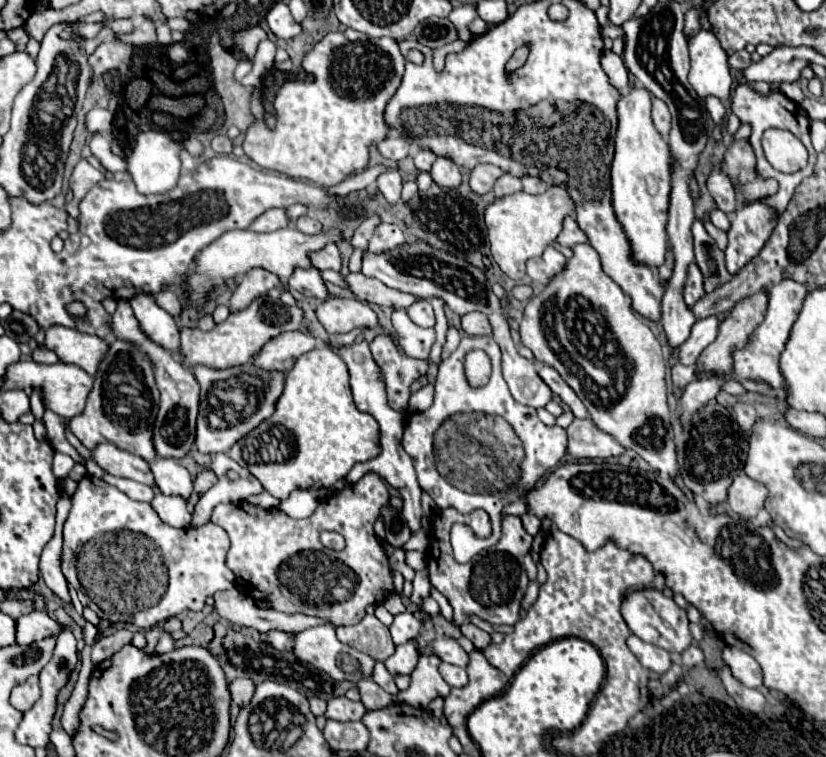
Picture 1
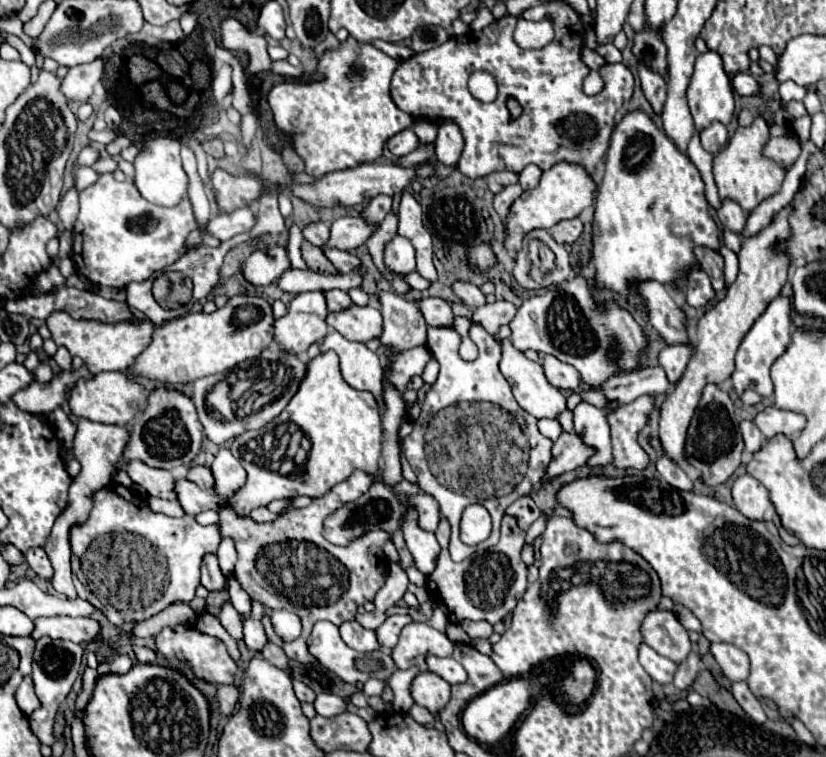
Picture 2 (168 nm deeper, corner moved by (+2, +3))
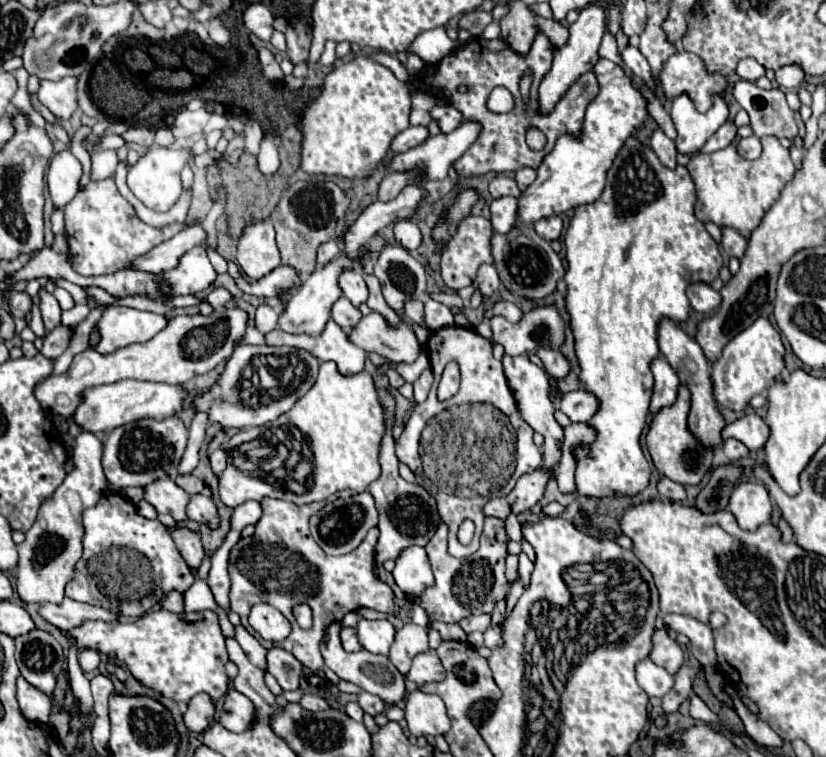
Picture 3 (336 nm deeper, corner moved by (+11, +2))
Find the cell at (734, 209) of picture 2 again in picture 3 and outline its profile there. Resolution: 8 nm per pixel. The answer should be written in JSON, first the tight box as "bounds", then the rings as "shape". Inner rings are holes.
{"bounds":[722,226,748,258],"shape":[[[730,226],[722,228],[722,248],[726,250],[728,256],[742,258],[746,244],[748,244],[748,240],[736,228],[730,228]]]}

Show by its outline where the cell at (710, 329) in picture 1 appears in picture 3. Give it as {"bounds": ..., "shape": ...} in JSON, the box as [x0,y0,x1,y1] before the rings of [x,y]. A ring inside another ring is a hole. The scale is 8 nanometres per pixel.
{"bounds":[650,356,680,412],"shape":[[[662,356],[652,360],[652,372],[654,372],[654,396],[650,402],[650,410],[658,412],[660,408],[674,404],[680,380],[674,368]]]}

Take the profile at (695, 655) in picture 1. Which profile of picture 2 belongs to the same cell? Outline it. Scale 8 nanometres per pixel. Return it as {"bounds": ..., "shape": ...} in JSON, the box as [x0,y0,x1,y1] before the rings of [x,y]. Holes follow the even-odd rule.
{"bounds":[673,653,701,691],"shape":[[[691,653],[683,663],[679,663],[679,669],[675,673],[673,685],[677,691],[687,691],[691,687],[691,683],[695,681],[695,677],[699,675],[701,669],[701,659],[697,653]]]}

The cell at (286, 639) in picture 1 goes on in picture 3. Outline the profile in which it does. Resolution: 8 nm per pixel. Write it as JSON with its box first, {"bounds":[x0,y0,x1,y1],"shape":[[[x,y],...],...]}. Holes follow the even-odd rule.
{"bounds":[228,498,394,672],"shape":[[[264,498],[264,514],[256,524],[254,536],[240,538],[240,542],[230,552],[228,564],[232,580],[230,604],[232,610],[242,618],[244,628],[252,630],[248,624],[248,614],[254,604],[266,602],[278,608],[292,622],[290,638],[278,646],[288,650],[294,658],[298,658],[306,668],[314,672],[324,666],[324,660],[320,656],[320,642],[330,622],[342,620],[346,612],[358,608],[372,608],[386,614],[394,612],[394,594],[390,586],[382,584],[374,572],[374,546],[378,542],[378,528],[372,528],[354,552],[344,556],[328,556],[312,540],[308,528],[310,516],[316,514],[324,504],[326,500],[298,506],[286,500]],[[296,604],[308,604],[312,608],[312,630],[302,630],[296,624],[296,616],[292,612]]]}

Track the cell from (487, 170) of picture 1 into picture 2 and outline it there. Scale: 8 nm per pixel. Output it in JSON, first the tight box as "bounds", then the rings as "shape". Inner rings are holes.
{"bounds":[485,171,519,193],"shape":[[[497,171],[497,173],[487,175],[485,179],[487,179],[487,185],[491,187],[491,191],[493,193],[499,193],[503,187],[517,183],[519,181],[519,175],[517,173],[511,173],[511,171]]]}

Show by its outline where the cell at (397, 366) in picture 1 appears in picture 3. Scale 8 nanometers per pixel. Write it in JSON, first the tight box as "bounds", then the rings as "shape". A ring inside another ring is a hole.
{"bounds":[396,350,430,382],"shape":[[[422,350],[418,354],[418,360],[414,360],[412,364],[396,364],[396,372],[406,382],[414,382],[422,374],[422,370],[426,370],[426,368],[430,368],[430,360],[428,360],[428,352],[426,350]]]}

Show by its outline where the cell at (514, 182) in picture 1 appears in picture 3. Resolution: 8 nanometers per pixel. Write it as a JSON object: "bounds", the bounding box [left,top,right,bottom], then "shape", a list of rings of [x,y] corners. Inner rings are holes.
{"bounds":[490,196,518,234],"shape":[[[502,196],[492,200],[490,204],[490,222],[498,234],[506,234],[514,228],[516,224],[516,210],[518,210],[518,200],[514,196]]]}

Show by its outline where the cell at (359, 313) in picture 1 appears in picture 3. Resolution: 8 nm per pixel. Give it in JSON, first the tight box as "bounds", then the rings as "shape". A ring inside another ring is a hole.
{"bounds":[346,312,420,362],"shape":[[[378,312],[364,316],[346,332],[348,340],[366,352],[378,352],[390,362],[414,362],[420,354],[420,344],[408,326],[390,328]]]}

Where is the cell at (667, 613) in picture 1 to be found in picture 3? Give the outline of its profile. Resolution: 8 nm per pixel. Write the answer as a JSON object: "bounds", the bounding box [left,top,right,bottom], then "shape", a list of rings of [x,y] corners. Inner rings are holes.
{"bounds":[650,628,684,674],"shape":[[[666,628],[654,630],[652,636],[652,652],[650,660],[662,668],[666,668],[670,674],[676,674],[676,670],[684,662],[684,652],[676,640],[672,640],[666,632]]]}

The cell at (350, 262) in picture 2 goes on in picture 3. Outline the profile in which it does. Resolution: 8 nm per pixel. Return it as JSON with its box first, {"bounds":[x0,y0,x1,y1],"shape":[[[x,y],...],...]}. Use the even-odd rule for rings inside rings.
{"bounds":[338,268,368,306],"shape":[[[346,268],[346,270],[342,270],[340,276],[338,276],[338,284],[340,284],[344,296],[346,296],[354,306],[366,302],[366,298],[368,298],[368,288],[366,288],[366,282],[364,282],[364,278],[362,278],[362,272],[358,272],[358,270],[354,270],[354,268]]]}

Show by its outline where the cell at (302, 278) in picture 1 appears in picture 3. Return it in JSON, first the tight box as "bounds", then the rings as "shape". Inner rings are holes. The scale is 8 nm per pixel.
{"bounds":[332,296,362,328],"shape":[[[340,296],[334,306],[332,306],[332,320],[340,326],[340,328],[352,328],[354,324],[358,324],[358,320],[362,318],[360,310],[354,308],[350,304],[350,300],[346,300],[346,296]]]}

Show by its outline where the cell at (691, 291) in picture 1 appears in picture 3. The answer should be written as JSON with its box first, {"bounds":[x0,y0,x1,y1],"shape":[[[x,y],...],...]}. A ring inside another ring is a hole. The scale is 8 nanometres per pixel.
{"bounds":[686,282,720,314],"shape":[[[694,282],[694,284],[688,284],[686,288],[686,294],[688,294],[688,300],[690,300],[690,306],[696,310],[696,312],[702,312],[702,314],[708,314],[712,312],[714,308],[720,306],[720,294],[716,290],[712,290],[708,284],[704,282]]]}

